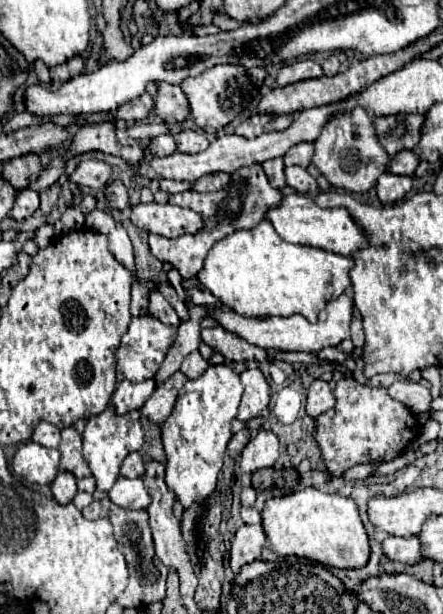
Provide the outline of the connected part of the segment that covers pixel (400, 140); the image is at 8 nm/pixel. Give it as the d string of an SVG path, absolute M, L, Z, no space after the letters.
M387 115L375 119L377 139L389 157L403 149L413 149L421 137L423 115Z

